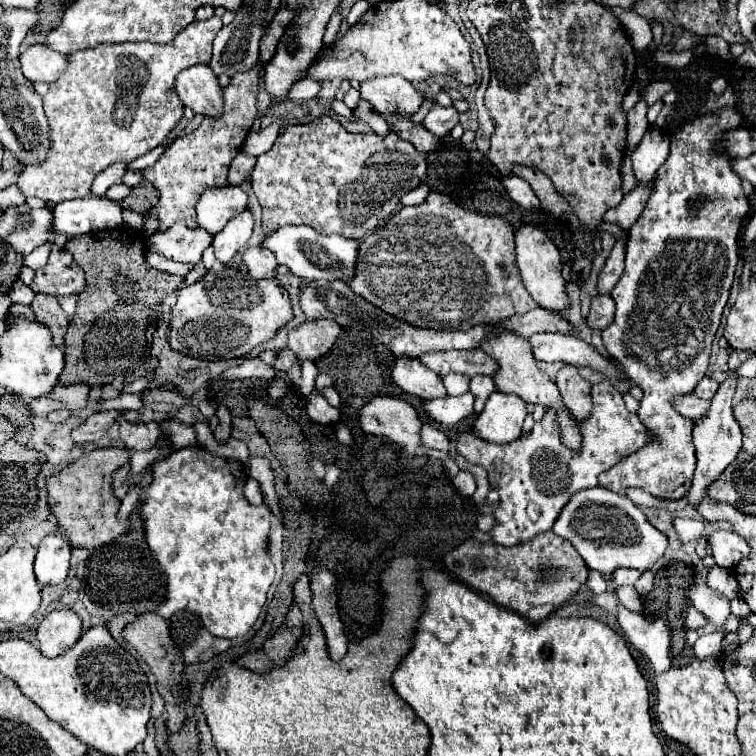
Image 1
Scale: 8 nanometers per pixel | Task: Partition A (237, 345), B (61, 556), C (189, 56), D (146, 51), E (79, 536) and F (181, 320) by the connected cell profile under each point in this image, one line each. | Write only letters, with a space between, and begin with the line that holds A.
A F
B
C D
E

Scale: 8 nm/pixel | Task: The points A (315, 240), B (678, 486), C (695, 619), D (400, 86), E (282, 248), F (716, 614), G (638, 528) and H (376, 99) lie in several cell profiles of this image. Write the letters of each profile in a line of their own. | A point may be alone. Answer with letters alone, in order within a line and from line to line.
A E
B
C
D H
F
G

